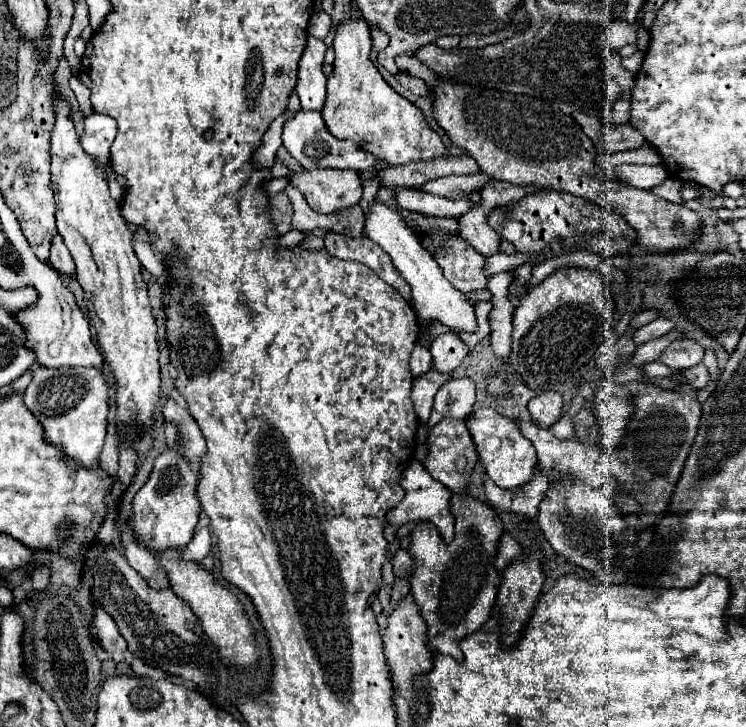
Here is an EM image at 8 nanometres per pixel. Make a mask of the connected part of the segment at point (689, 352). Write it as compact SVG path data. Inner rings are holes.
M677 339L661 353L659 361L673 369L683 371L683 369L689 369L703 361L703 347L689 339Z

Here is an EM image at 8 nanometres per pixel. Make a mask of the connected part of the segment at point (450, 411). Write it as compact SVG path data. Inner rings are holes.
M451 379L435 395L433 411L426 423L427 431L441 419L465 419L475 403L475 383L471 379Z

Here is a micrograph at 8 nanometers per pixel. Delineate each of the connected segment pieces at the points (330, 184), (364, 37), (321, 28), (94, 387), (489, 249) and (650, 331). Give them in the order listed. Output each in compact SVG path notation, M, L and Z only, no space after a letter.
M315 169L289 177L317 213L337 213L361 201L363 187L353 169Z
M353 11L349 13L349 17L339 25L333 51L335 61L333 73L327 77L323 119L327 121L327 129L337 139L351 139L355 145L363 145L361 149L385 161L387 167L447 155L441 137L425 123L423 113L397 91L393 91L369 59L371 35L363 17L355 17Z
M319 13L319 15L311 17L309 35L317 37L317 39L325 39L329 31L331 31L331 17L327 13Z
M35 367L31 375L33 379L23 393L23 401L41 421L47 441L59 445L65 455L79 461L83 467L95 467L105 443L109 413L109 385L103 373L95 367Z
M483 203L479 207L475 207L473 211L465 213L459 221L459 235L469 243L473 245L479 253L483 255L493 255L499 251L501 247L501 237L497 235L497 231L487 223L487 217L489 217L489 211L491 209L485 209Z
M659 317L659 319L651 321L649 325L645 325L645 327L637 329L637 331L635 331L635 335L633 335L633 341L635 341L635 345L643 345L643 343L647 343L647 341L653 341L653 339L663 337L663 335L665 335L665 333L669 333L673 327L675 327L675 323L673 323L673 321Z

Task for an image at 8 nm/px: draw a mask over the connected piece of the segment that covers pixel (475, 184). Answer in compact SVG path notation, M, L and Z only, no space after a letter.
M477 173L477 175L447 175L447 177L439 177L435 181L425 183L421 189L433 195L441 195L441 197L459 197L463 193L469 191L481 191L487 183L491 183L491 177L487 177L485 173Z

